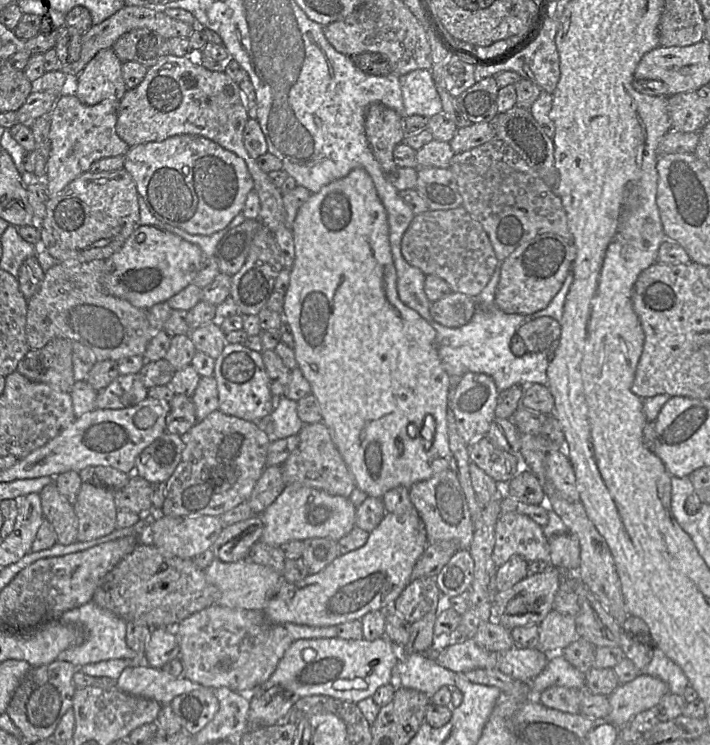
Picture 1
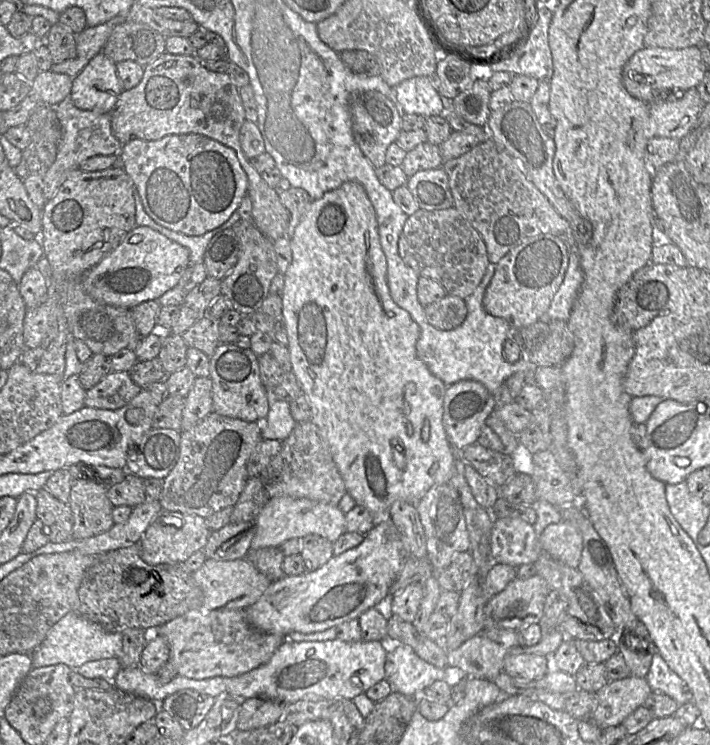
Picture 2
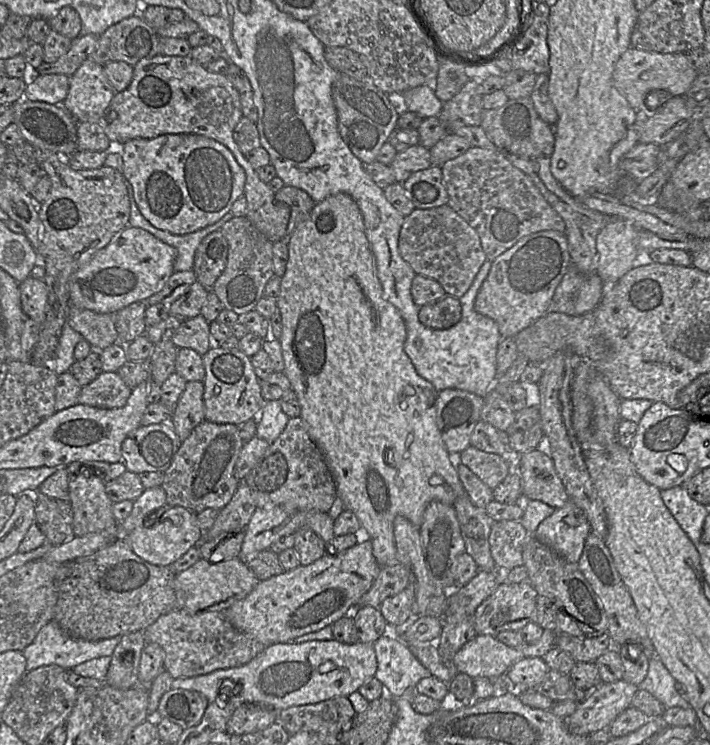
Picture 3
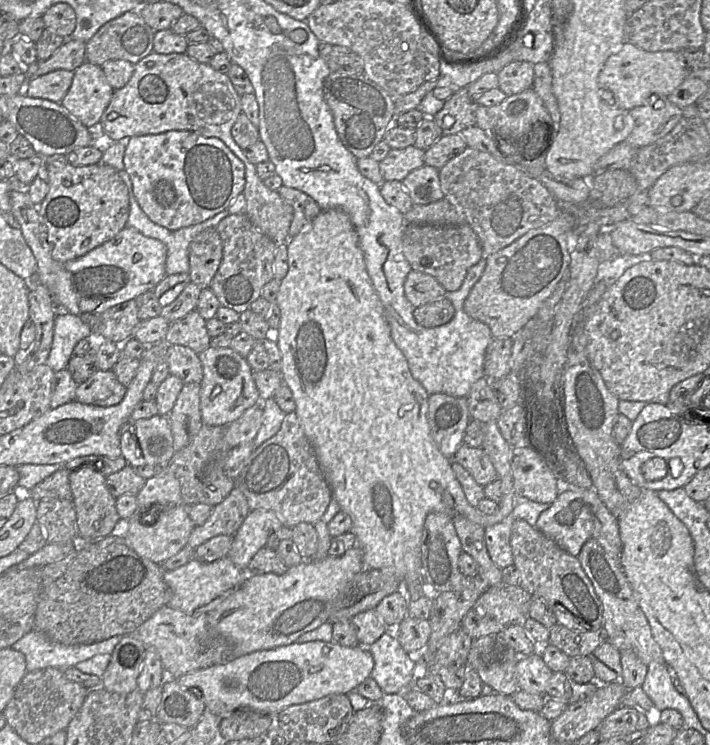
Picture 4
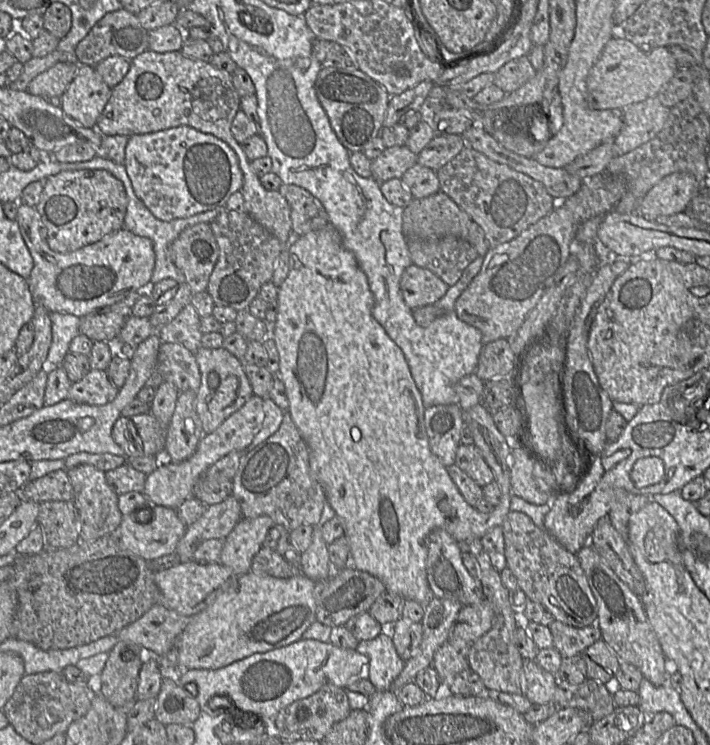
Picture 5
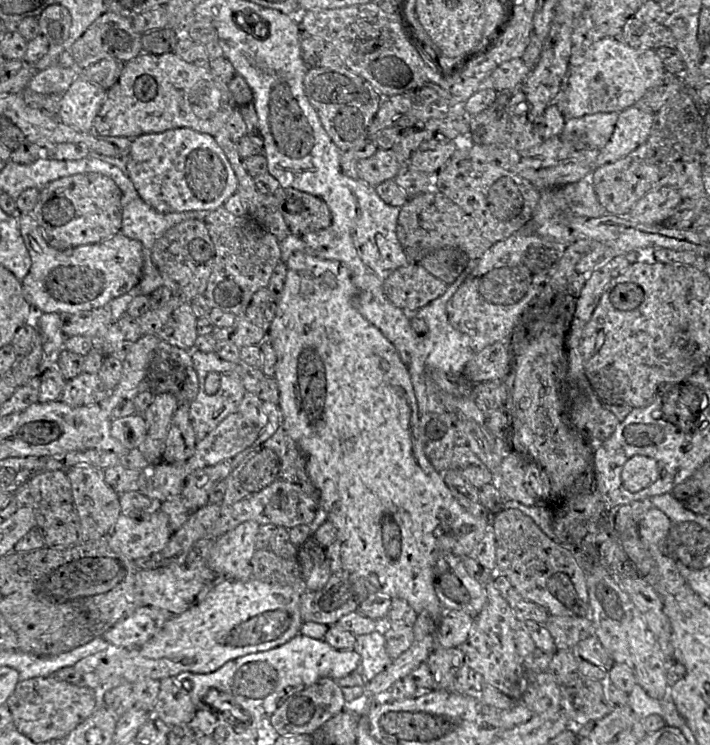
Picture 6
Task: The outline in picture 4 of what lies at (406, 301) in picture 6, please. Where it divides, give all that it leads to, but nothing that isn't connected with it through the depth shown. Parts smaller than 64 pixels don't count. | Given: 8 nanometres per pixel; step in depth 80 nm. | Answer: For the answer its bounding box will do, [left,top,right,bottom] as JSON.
[404,269,446,308]

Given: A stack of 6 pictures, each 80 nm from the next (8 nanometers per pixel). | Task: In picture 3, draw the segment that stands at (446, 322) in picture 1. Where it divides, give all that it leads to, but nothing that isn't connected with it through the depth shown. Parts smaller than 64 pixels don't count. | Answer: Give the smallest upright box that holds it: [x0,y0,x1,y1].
[418,294,462,329]

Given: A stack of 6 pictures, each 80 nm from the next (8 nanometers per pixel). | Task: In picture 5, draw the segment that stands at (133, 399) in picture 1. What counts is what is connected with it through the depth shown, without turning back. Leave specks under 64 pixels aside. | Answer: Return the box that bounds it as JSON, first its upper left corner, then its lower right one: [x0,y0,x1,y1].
[67,370,119,406]

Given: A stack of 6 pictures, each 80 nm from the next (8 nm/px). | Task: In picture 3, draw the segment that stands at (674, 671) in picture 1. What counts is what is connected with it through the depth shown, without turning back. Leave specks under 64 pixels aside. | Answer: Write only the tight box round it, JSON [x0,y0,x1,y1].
[638,656,690,708]

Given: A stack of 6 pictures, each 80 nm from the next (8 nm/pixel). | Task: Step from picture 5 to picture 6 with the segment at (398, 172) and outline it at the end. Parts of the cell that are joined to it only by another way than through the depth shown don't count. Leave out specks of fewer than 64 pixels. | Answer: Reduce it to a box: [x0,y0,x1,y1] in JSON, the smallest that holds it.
[357,149,402,187]

